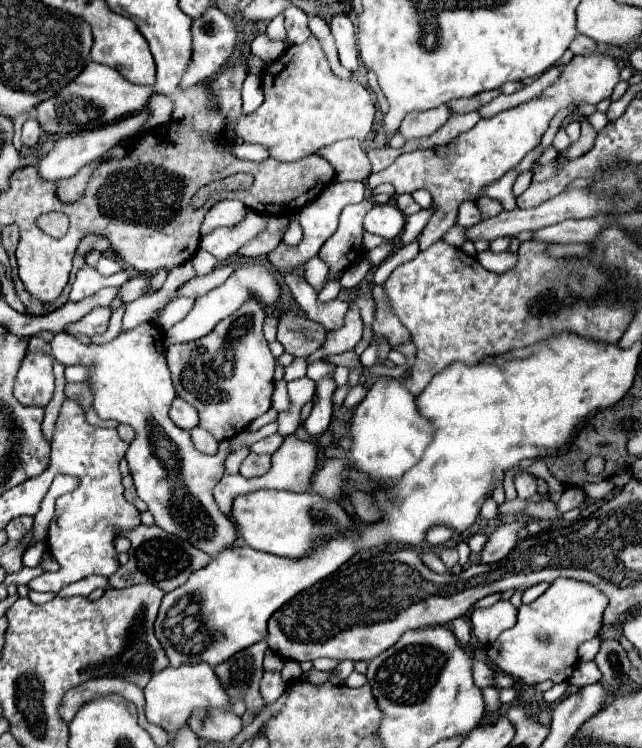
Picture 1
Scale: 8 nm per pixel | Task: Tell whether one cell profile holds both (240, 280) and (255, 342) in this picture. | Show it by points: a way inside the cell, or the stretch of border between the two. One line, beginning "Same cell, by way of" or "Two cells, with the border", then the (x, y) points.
Two cells, with the border (174, 344), (188, 343), (207, 336), (224, 318), (229, 318), (234, 312), (237, 312), (248, 300), (256, 299), (257, 303), (262, 304), (269, 311)

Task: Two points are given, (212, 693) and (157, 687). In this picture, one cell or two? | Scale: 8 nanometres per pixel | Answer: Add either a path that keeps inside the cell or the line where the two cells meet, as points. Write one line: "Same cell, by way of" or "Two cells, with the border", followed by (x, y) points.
Same cell, by way of (184, 690)

